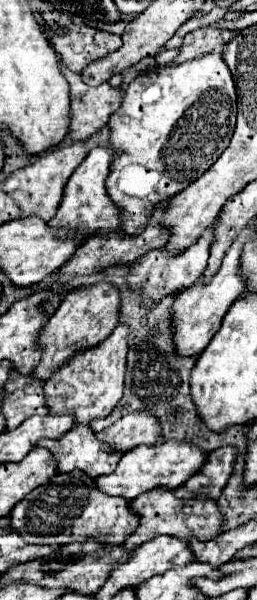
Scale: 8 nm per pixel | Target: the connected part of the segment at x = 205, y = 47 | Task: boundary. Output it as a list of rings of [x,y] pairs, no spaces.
[[[209,26],[197,28],[185,36],[179,58],[171,60],[167,66],[177,66],[177,64],[183,64],[185,60],[201,58],[209,52],[221,50],[221,46],[225,46],[233,36],[235,36],[235,32],[227,32],[227,30],[215,30]]]

